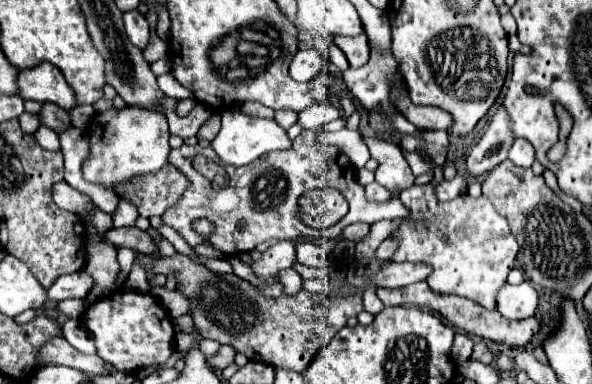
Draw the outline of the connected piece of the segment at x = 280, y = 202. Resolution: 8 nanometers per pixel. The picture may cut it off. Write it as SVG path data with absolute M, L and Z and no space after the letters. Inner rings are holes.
M301 131L301 135L293 141L293 145L287 151L267 153L249 167L235 169L231 165L223 165L223 161L217 157L217 153L211 147L203 149L199 145L195 145L195 147L183 145L179 149L171 149L169 163L187 175L187 179L191 181L191 187L183 193L183 197L179 199L177 205L173 205L171 209L165 211L165 215L163 215L165 225L173 227L191 247L209 243L209 245L213 245L213 249L221 251L223 255L249 253L259 243L265 243L269 239L291 239L291 237L337 239L341 235L343 227L347 227L349 223L365 221L371 225L381 219L395 219L395 217L407 215L405 205L397 197L387 203L379 203L379 205L367 203L363 185L357 181L351 159L343 153L341 147L325 147L323 143L319 143L317 133L313 133L313 131ZM197 155L215 159L215 163L219 163L229 173L229 187L215 191L211 187L211 183L191 165L193 157L197 157ZM317 187L339 189L345 195L345 199L349 201L349 213L339 223L335 223L331 229L323 229L323 231L313 229L303 223L303 219L299 217L299 203L297 203L305 191L311 191ZM197 217L205 217L217 225L217 229L213 231L211 237L205 239L191 229L191 223Z

